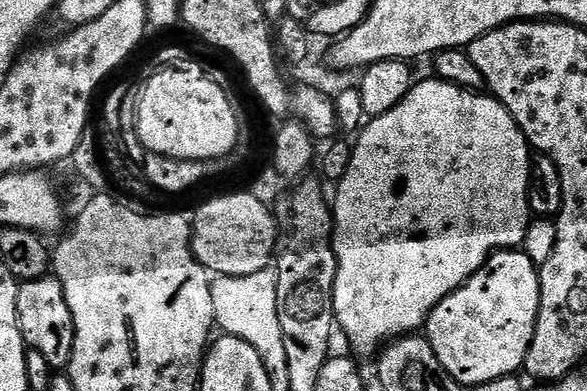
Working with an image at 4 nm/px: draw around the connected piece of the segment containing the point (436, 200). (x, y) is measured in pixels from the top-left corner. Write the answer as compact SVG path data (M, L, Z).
M430 78L414 83L413 89L387 114L374 116L362 127L353 144L353 157L347 174L336 185L337 197L332 197L333 249L337 255L337 273L333 283L333 315L336 327L349 339L349 344L361 356L376 353L382 346L418 330L424 329L435 305L443 302L456 288L462 288L483 267L494 252L517 250L525 243L525 231L529 228L529 170L531 145L511 114L492 95L469 92L459 86Z

